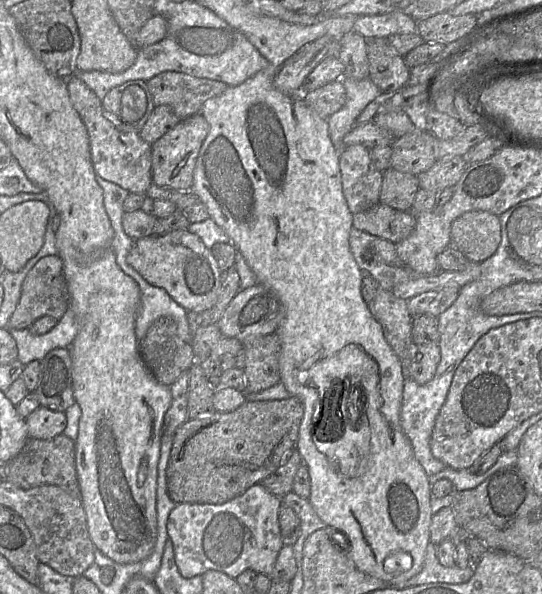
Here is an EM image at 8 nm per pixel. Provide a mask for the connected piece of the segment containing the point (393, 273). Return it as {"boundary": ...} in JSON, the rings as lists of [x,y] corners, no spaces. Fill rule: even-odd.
{"boundary":[[[352,227],[349,235],[349,245],[354,259],[362,272],[372,275],[377,280],[379,286],[384,289],[392,290],[394,286],[416,276],[427,276],[416,274],[404,264],[396,252],[396,244],[391,241]]]}

